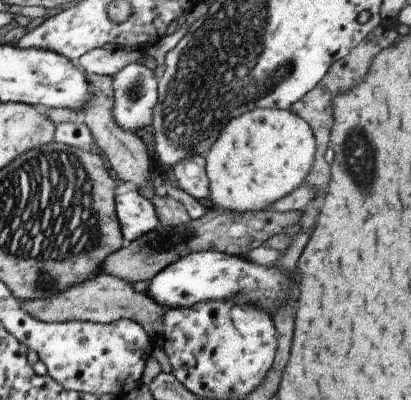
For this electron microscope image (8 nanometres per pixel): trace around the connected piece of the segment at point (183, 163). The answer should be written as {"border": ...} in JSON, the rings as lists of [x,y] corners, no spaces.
{"border":[[[191,154],[173,166],[176,185],[198,200],[210,195],[205,164],[204,156]]]}

